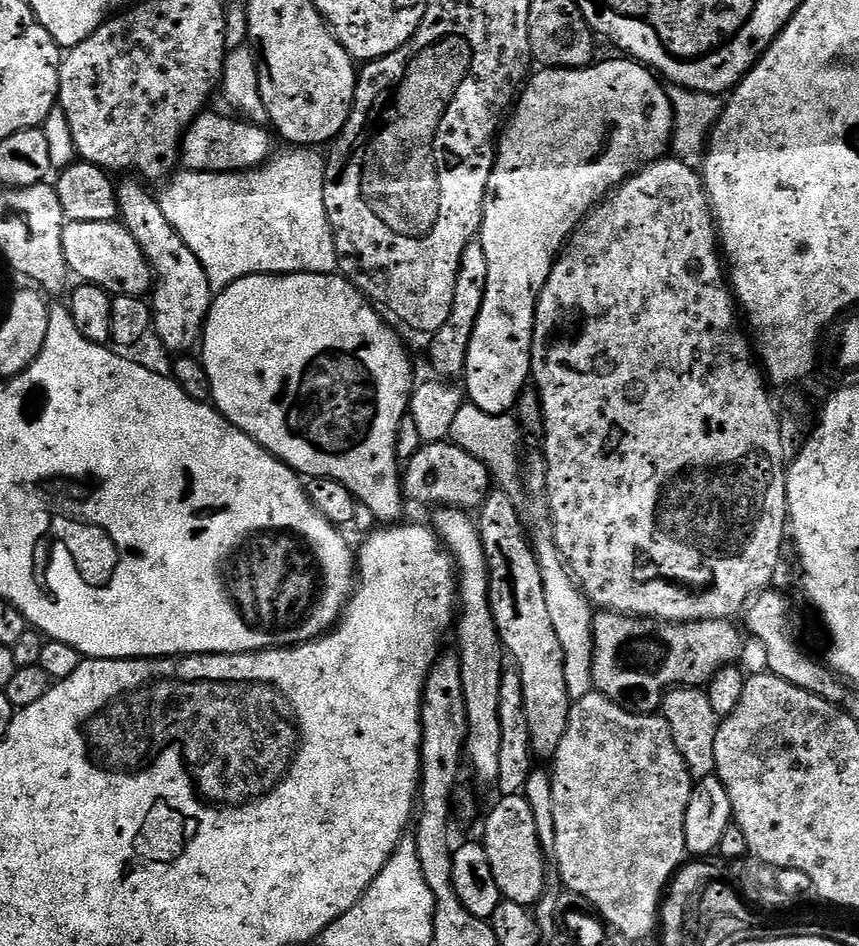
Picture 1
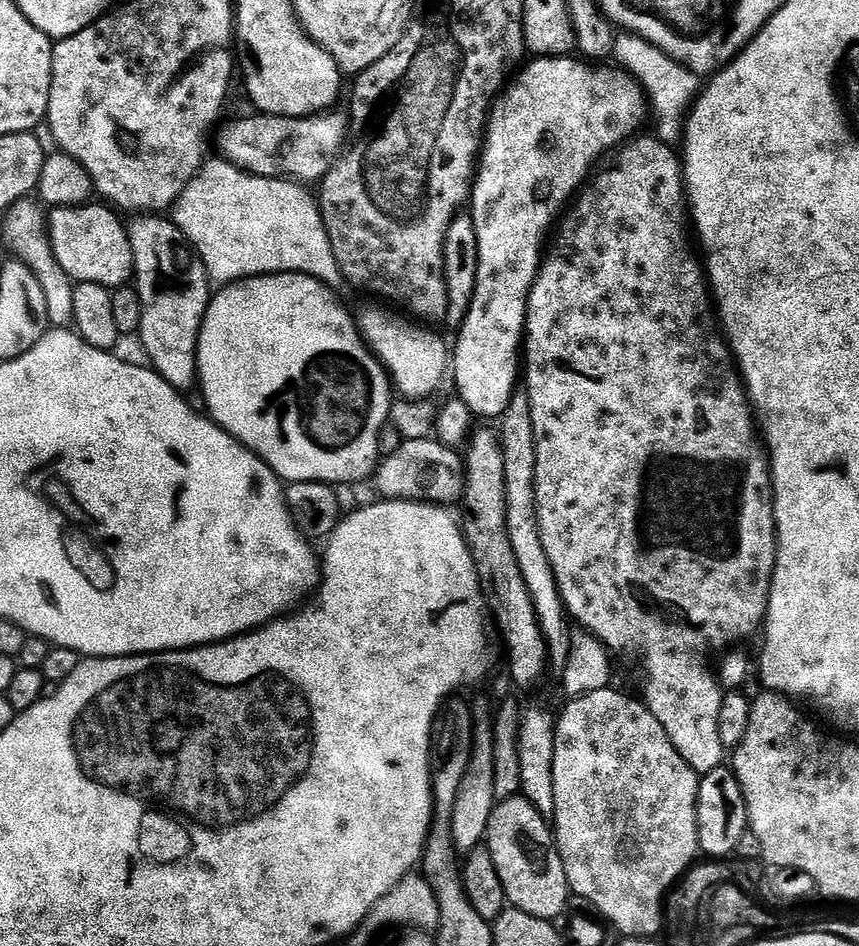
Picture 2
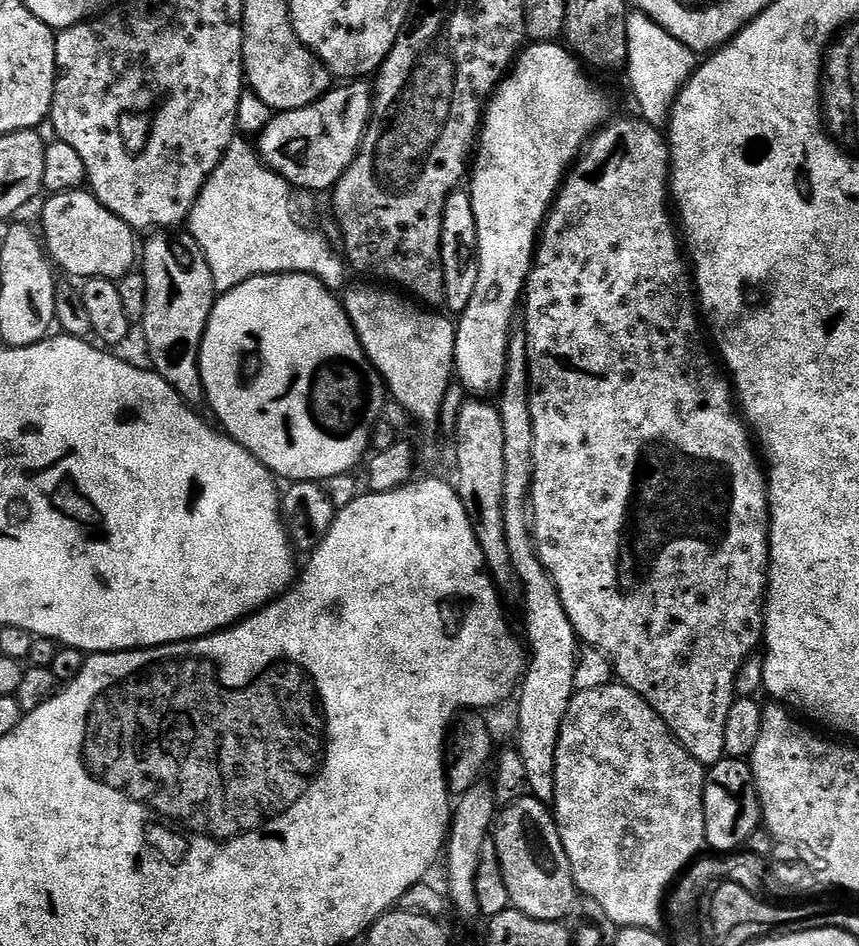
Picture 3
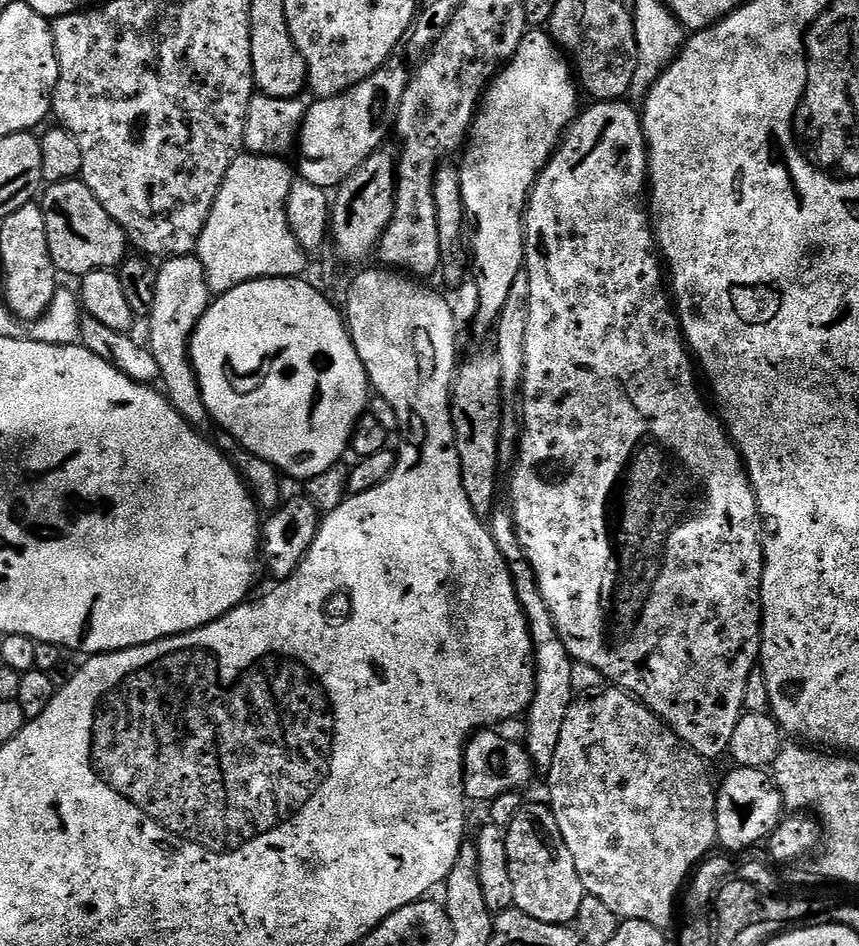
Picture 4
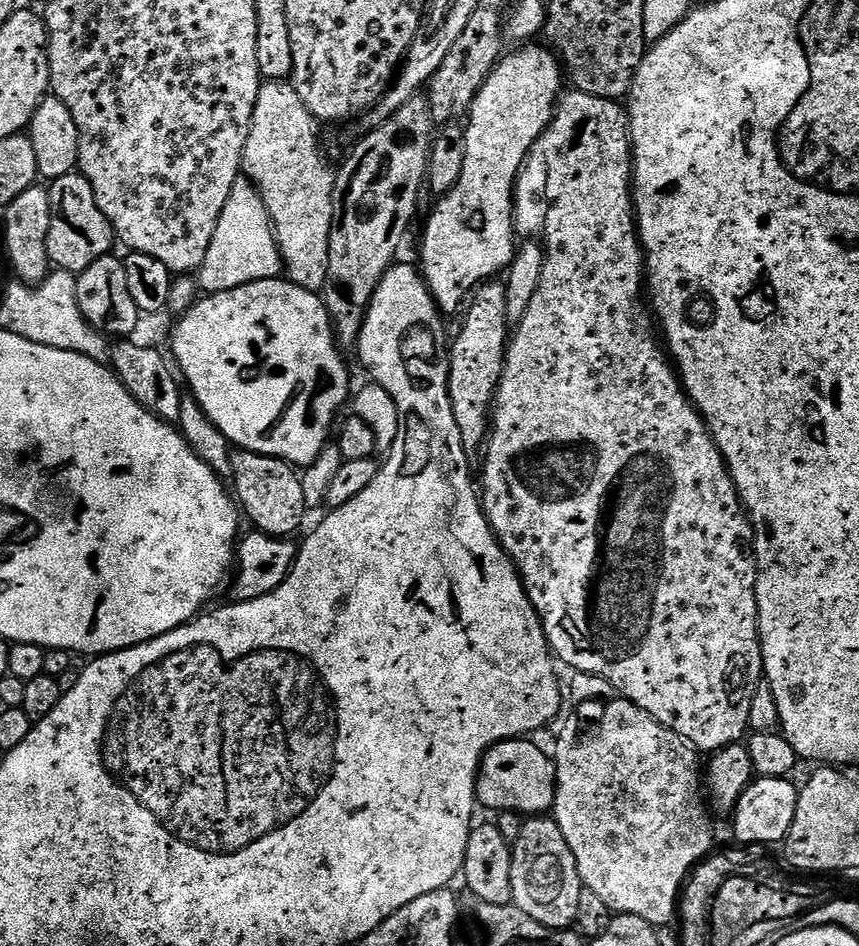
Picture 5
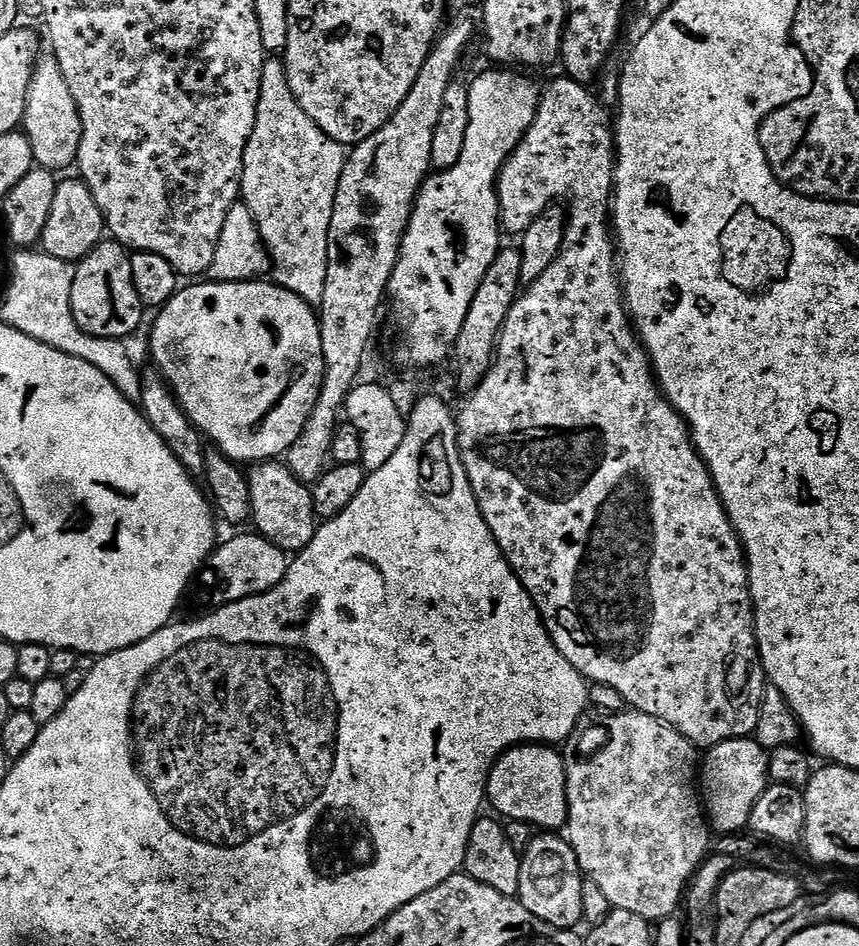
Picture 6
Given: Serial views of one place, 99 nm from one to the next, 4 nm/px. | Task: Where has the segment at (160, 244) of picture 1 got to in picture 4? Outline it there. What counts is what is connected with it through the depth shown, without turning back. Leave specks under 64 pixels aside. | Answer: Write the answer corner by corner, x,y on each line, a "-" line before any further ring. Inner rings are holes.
195,255
174,256
165,259
157,267
154,306
152,313
146,317
146,324
152,331
148,340
146,339
146,347
154,354
154,362
158,362
159,383
168,401
172,403
174,410
178,410
178,414
182,414
184,421
197,430
211,429
214,424
212,416
208,413
206,402
202,398
202,390
190,355
192,333
206,314
209,303
210,293
204,267

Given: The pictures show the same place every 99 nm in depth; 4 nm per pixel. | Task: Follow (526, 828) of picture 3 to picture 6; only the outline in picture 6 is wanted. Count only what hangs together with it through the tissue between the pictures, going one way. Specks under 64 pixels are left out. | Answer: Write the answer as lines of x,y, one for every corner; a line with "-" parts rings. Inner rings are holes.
536,834
520,858
519,901
534,918
555,928
575,929
582,920
582,886
585,877
567,839
560,834

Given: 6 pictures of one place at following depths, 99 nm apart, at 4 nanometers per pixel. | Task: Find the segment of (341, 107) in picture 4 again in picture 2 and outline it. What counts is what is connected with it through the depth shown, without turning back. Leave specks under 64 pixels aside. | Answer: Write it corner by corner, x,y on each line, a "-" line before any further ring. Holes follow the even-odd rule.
339,112
321,113
319,116
291,119
288,116
276,116
268,113
257,113
250,118
238,118
218,129
214,138
214,146
219,150
219,157
244,172
254,176
274,177
276,179
295,179
304,184
317,183
332,168
336,157
340,155
348,140
350,130
349,119

